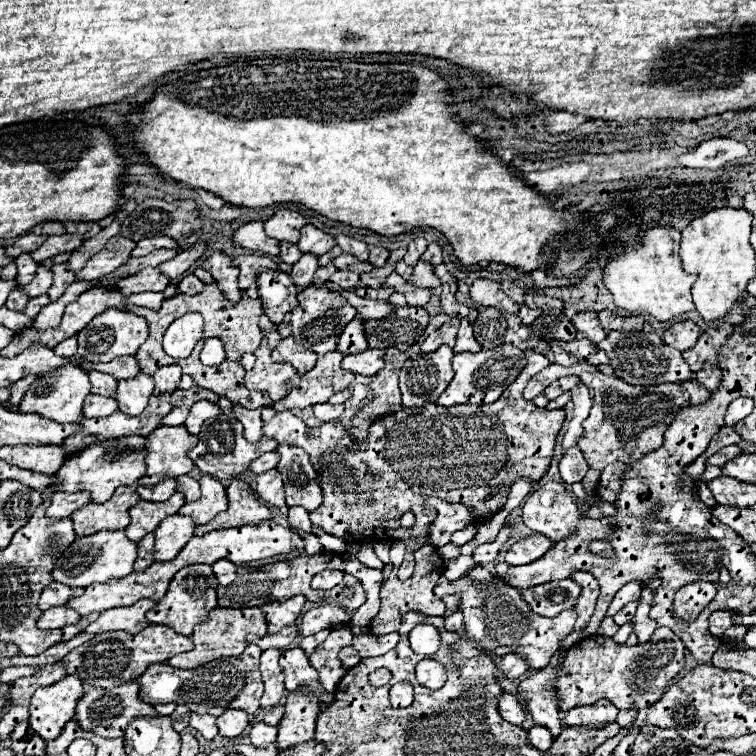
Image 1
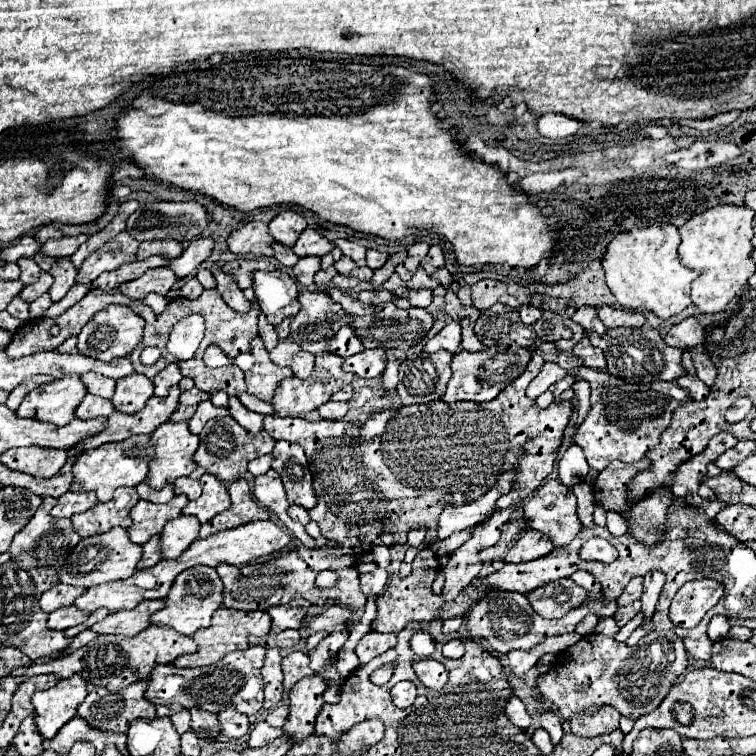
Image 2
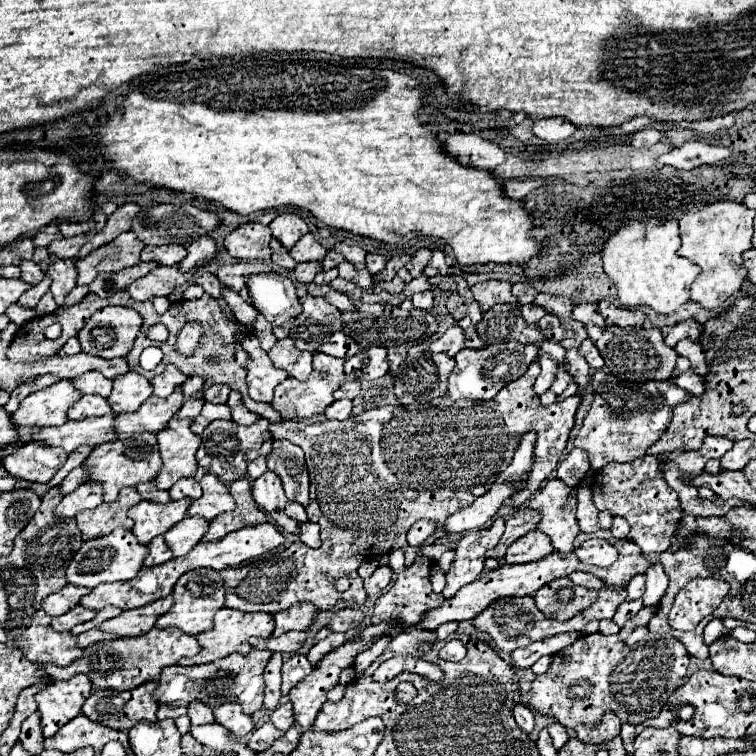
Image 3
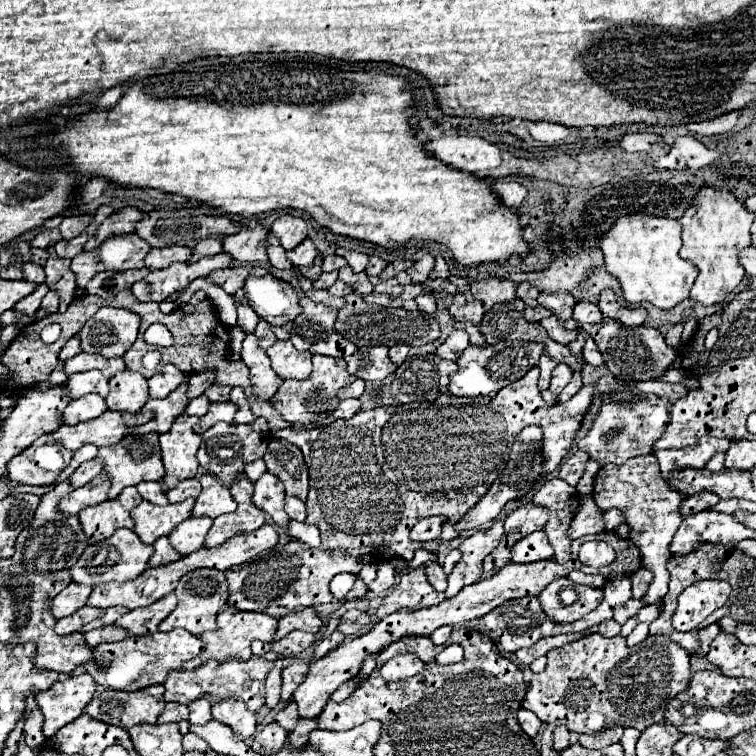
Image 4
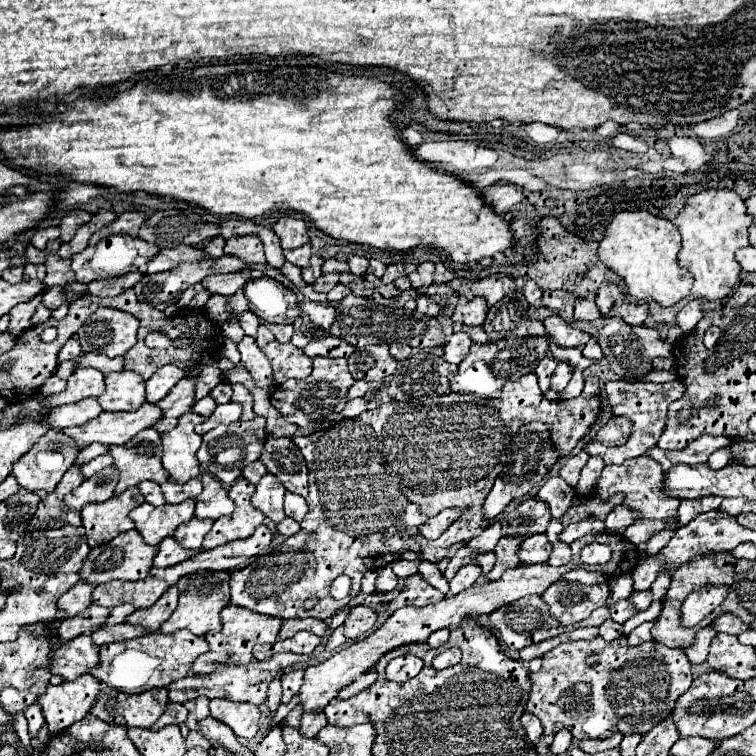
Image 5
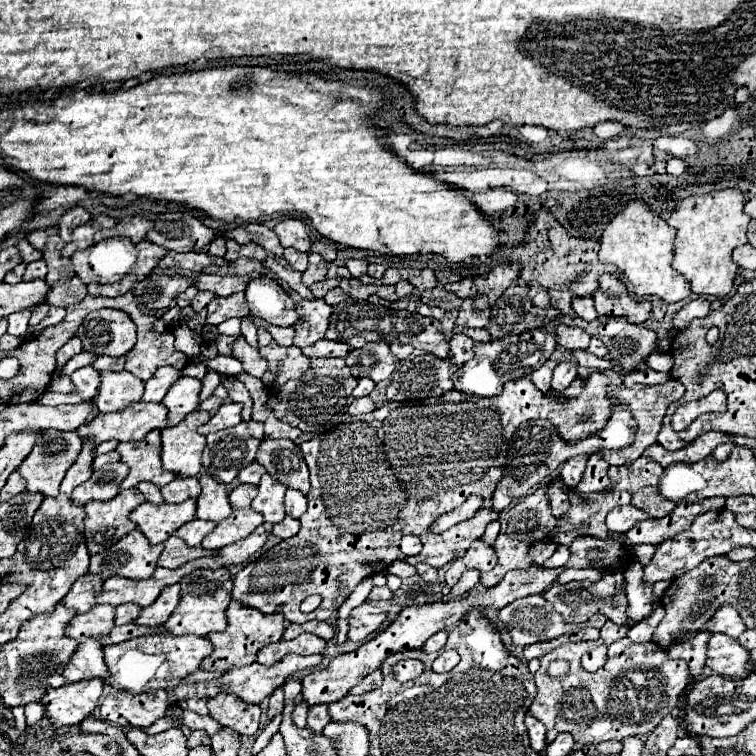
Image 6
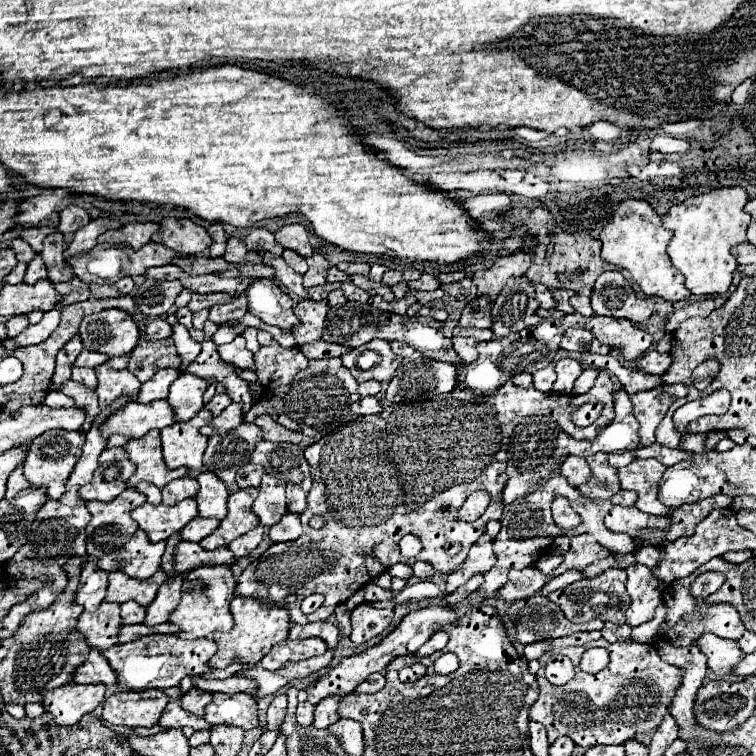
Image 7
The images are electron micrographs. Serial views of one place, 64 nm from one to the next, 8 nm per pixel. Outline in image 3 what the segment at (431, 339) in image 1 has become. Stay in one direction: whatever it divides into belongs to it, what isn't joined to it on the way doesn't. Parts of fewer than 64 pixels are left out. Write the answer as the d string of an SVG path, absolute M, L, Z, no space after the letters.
M458 324L450 326L438 340L430 344L430 352L444 352L448 356L456 356L464 348L464 332Z

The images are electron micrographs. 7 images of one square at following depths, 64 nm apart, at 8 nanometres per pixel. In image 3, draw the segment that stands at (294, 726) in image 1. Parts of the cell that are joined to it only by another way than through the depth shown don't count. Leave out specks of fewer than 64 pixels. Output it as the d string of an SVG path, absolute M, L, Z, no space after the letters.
M390 624L368 626L368 628L364 630L364 634L362 634L356 642L346 642L346 644L342 644L340 648L336 648L334 652L330 652L328 656L324 656L324 660L318 662L316 670L310 672L302 682L298 682L298 684L290 690L288 696L290 696L290 702L294 704L294 724L298 724L298 726L302 728L302 732L308 732L308 730L312 728L312 724L314 724L314 720L316 720L320 708L322 708L322 704L326 702L326 692L338 684L340 670L346 668L346 666L352 666L356 654L358 654L360 650L364 650L372 640L376 640L376 638L380 638L380 636L384 636L384 634L392 634L392 626L390 626Z

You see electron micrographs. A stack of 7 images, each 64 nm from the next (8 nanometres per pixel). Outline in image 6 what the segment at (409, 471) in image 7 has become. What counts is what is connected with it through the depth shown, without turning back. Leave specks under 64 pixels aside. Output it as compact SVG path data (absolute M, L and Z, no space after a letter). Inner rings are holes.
M592 372L582 394L576 398L550 398L534 386L530 376L524 376L520 380L504 384L502 394L494 398L476 398L458 390L450 390L432 404L388 402L382 408L376 408L374 412L362 414L352 422L340 424L334 430L328 430L312 440L300 442L300 450L304 452L312 484L306 496L308 510L300 518L302 528L296 536L282 540L274 546L274 560L264 556L260 560L250 562L234 576L232 600L258 608L264 614L282 614L288 622L328 620L354 592L360 580L386 570L394 560L404 560L404 554L400 550L400 538L406 534L418 536L424 544L424 550L418 556L412 556L410 564L426 562L434 568L440 568L452 562L454 556L462 556L470 548L470 544L482 536L488 520L498 518L492 512L490 498L504 470L504 452L508 448L508 440L512 440L512 434L524 422L532 418L546 418L554 424L556 432L564 442L576 444L598 432L606 424L610 414L612 412L608 398L608 378L602 372ZM470 494L484 498L484 504L474 514L474 518L464 520L462 524L456 524L438 536L430 536L426 532L430 522L434 522L440 514L464 504ZM340 582L344 582L346 586L342 596L336 594L336 586ZM310 594L320 594L322 604L314 612L304 614L300 612L300 604Z

